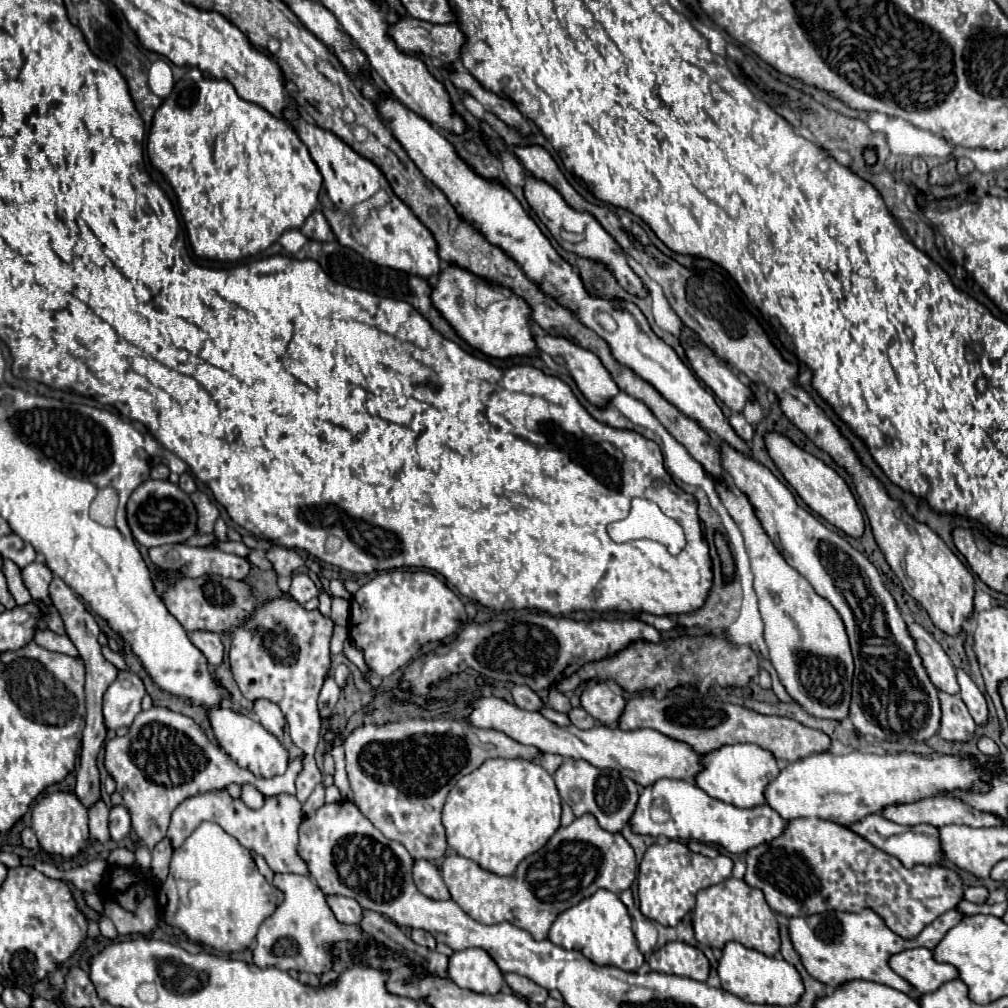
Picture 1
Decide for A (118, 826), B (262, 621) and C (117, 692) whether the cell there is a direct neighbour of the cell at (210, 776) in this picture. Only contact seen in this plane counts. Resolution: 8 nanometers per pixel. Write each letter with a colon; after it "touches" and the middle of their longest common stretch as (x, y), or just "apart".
A: touches (129, 815)
B: touches (298, 774)
C: touches (135, 717)

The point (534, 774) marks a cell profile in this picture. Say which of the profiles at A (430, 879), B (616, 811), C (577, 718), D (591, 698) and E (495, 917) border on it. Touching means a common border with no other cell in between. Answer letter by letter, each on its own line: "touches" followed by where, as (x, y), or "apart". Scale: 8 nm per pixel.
A: apart
B: touches (557, 788)
C: apart
D: apart
E: touches (517, 865)

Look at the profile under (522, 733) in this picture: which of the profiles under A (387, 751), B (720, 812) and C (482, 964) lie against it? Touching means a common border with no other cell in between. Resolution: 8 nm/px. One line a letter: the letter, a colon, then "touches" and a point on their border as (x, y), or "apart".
A: touches (505, 734)
B: touches (667, 777)
C: apart

